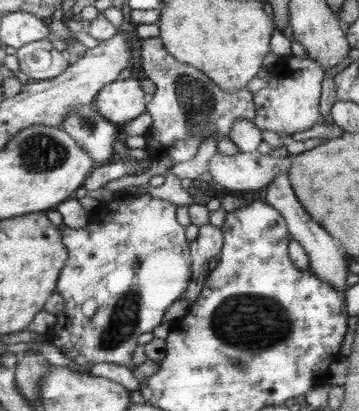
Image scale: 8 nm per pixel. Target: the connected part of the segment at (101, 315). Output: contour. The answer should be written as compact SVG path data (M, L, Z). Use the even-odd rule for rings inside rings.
M147 193L123 195L112 202L100 202L91 213L93 218L84 232L63 228L62 237L67 247L67 262L58 278L58 293L64 298L64 309L56 315L57 324L48 333L50 343L61 350L63 356L73 360L72 368L99 362L113 362L137 369L132 356L141 334L153 333L163 320L165 308L183 297L185 288L193 278L193 258L190 242L185 238L185 226L175 220L175 204L154 198ZM93 298L98 304L97 316L83 314L83 304Z

